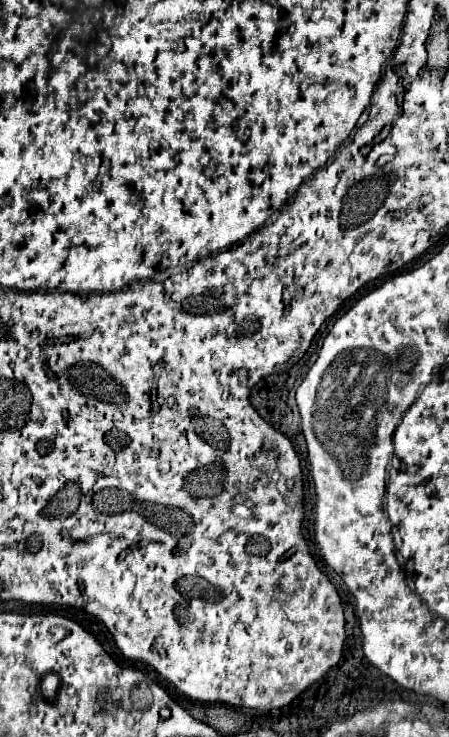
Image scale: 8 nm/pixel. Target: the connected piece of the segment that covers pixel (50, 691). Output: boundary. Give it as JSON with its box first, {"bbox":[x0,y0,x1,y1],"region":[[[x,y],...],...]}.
{"bbox":[41,673,59,699],"region":[[[47,673],[43,679],[41,679],[41,695],[45,699],[53,699],[57,695],[57,687],[59,687],[59,677],[55,673]]]}

